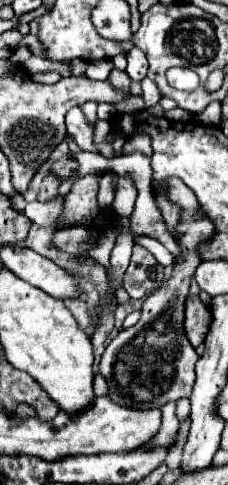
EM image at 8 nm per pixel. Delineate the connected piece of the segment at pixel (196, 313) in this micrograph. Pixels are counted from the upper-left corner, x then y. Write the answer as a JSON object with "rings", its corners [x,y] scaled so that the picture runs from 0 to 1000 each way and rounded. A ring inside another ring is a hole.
{"rings":[[[825,610],[816,614],[816,660],[807,660],[807,676],[816,676],[825,701],[833,701],[833,709],[851,718],[895,705],[895,697],[912,689],[912,676],[921,676],[921,664],[930,664],[930,647],[877,623],[877,614],[868,610]]]}

